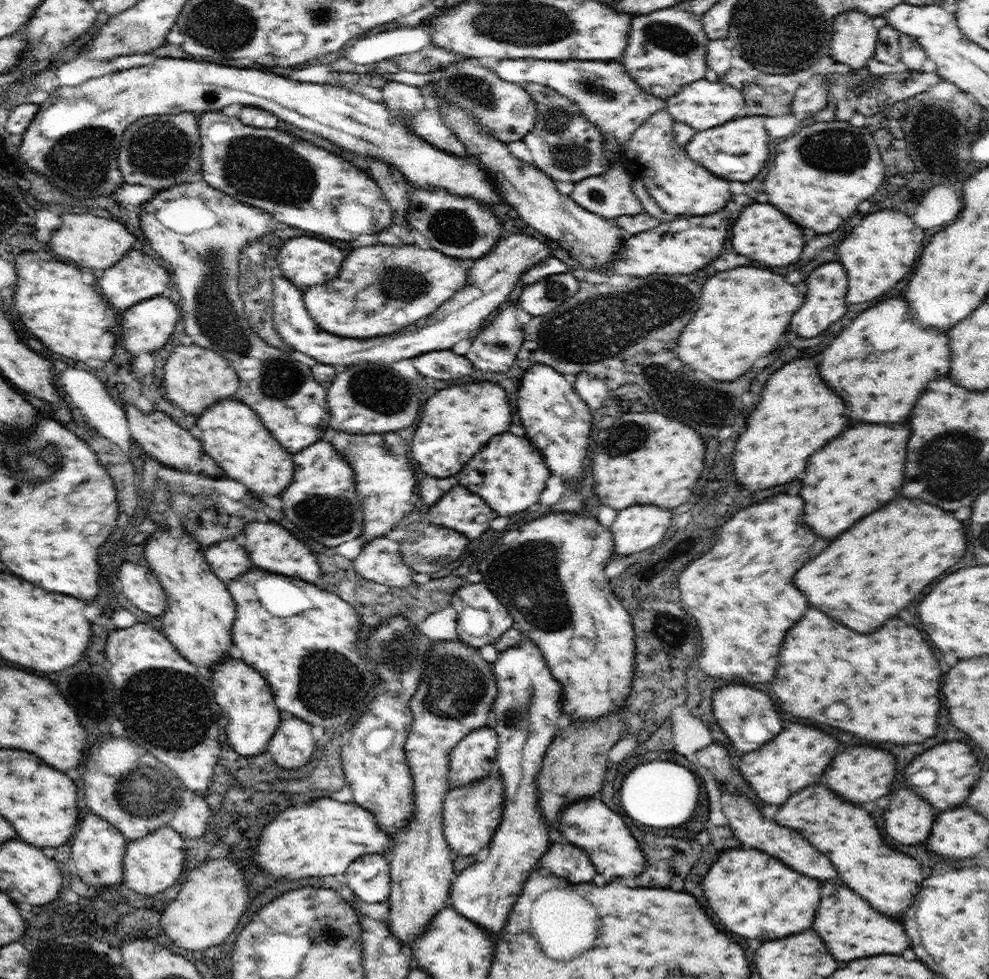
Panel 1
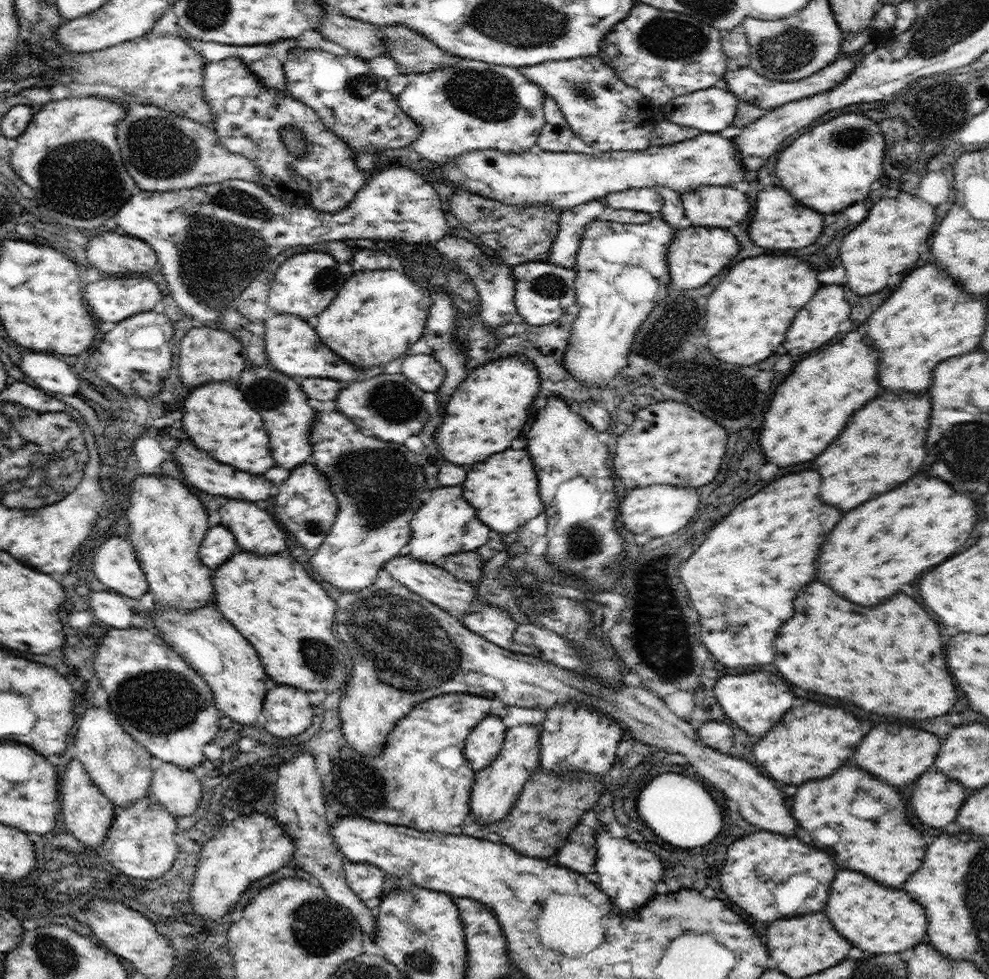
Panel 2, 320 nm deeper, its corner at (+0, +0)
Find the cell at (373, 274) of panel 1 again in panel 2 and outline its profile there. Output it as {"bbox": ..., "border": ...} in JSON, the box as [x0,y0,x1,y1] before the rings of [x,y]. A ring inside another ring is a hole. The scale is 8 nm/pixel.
{"bbox":[313,264,432,368],"border":[[[394,264],[386,270],[350,272],[336,298],[313,321],[320,340],[356,368],[394,364],[423,332],[432,304],[429,290],[409,278],[405,269]]]}

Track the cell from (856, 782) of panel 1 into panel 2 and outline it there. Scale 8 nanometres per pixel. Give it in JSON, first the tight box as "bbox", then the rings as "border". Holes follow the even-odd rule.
{"bbox":[854,724,942,786],"border":[[[878,724],[864,736],[862,746],[854,754],[854,760],[860,768],[886,780],[888,784],[894,786],[902,786],[906,782],[914,784],[914,780],[917,781],[918,777],[934,764],[940,744],[942,738],[926,730],[916,730],[912,726],[900,726],[900,724]]]}

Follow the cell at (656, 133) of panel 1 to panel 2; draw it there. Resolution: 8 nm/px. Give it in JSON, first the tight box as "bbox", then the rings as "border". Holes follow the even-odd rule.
{"bbox":[681,184,750,228],"border":[[[706,184],[681,194],[685,214],[692,225],[728,228],[750,212],[744,193],[731,185]]]}

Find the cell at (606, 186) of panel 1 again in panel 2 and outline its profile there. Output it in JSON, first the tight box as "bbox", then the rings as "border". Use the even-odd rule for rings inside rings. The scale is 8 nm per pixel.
{"bbox":[602,187,663,214],"border":[[[656,187],[629,188],[622,192],[612,192],[602,199],[614,209],[658,214],[663,205],[662,195]]]}

